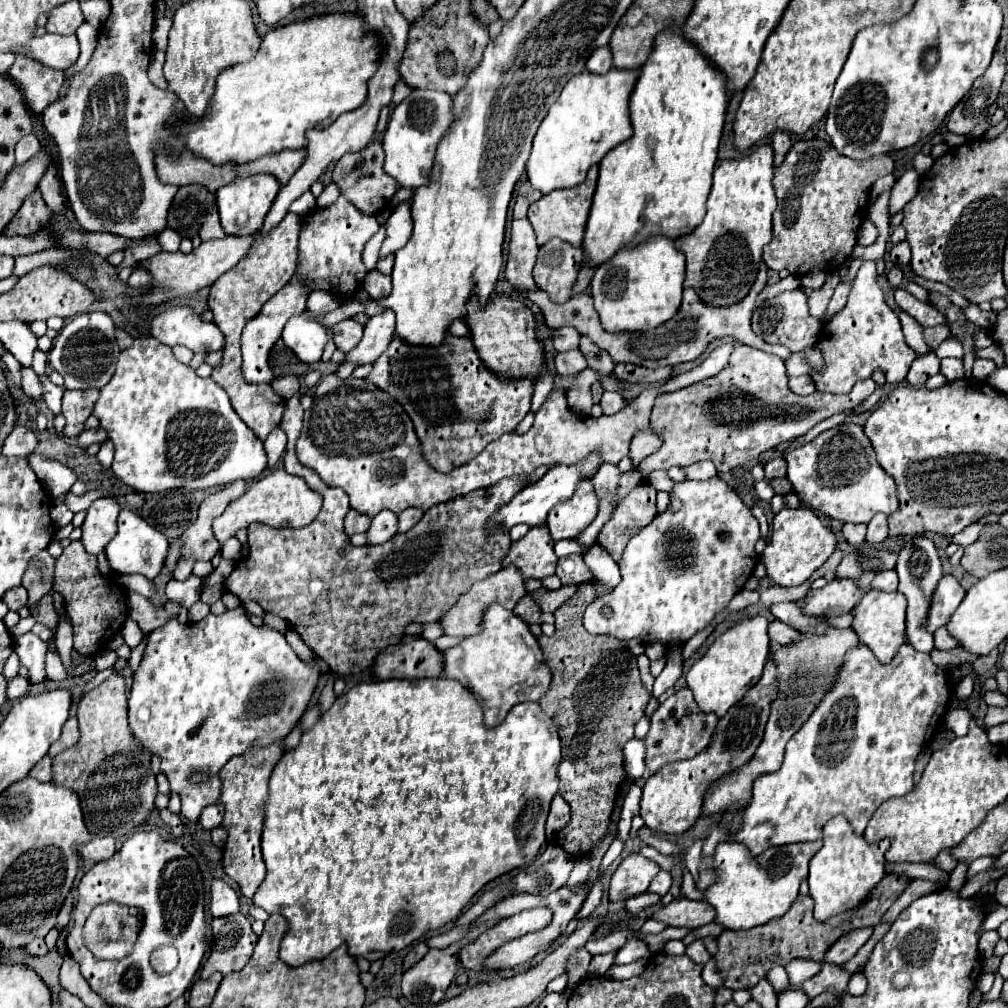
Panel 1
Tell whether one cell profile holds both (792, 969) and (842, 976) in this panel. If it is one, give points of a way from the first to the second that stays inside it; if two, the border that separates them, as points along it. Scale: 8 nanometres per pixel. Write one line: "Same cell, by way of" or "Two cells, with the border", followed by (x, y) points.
Two cells, with the border (801, 986), (806, 980), (809, 980), (811, 977), (817, 976), (822, 971), (822, 962)

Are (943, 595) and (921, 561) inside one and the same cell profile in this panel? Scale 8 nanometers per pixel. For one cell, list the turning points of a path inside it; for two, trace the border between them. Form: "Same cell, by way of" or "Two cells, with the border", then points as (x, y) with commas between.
Two cells, with the border (934, 634), (929, 633), (926, 630), (927, 613), (930, 607), (930, 600), (933, 591), (936, 589), (937, 583), (941, 580), (942, 574), (944, 573)

